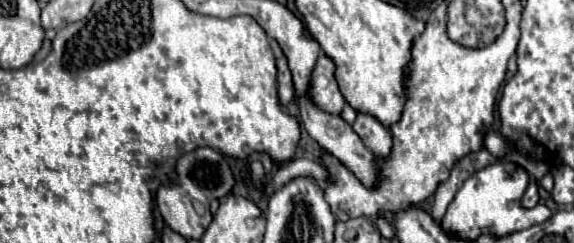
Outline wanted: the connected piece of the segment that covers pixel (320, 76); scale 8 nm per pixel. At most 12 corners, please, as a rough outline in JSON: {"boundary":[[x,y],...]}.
{"boundary":[[321,53],[311,73],[307,97],[321,111],[339,115],[333,61]]}

